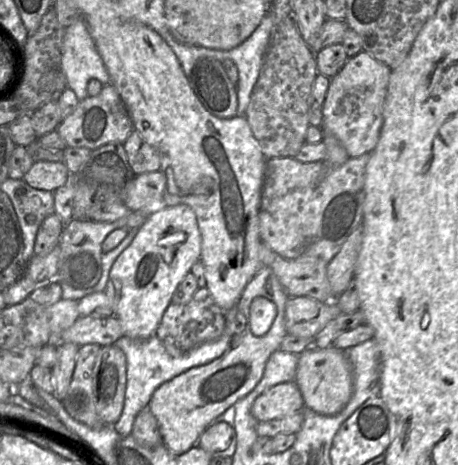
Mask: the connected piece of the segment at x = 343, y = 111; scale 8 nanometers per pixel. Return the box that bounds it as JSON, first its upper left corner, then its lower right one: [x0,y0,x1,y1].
[320,50,391,158]

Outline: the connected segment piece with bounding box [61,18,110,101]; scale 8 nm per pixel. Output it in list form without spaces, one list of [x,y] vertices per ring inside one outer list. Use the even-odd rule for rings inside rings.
[[[79,18],[65,29],[62,43],[61,71],[65,75],[67,87],[76,94],[79,101],[88,97],[87,85],[90,80],[98,80],[103,86],[110,84],[107,69],[83,18]]]

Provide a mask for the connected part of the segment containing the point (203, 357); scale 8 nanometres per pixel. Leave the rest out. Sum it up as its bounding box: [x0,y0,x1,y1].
[114,305,237,437]

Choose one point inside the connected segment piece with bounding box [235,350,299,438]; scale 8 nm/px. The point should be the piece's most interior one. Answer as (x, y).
(281, 367)

